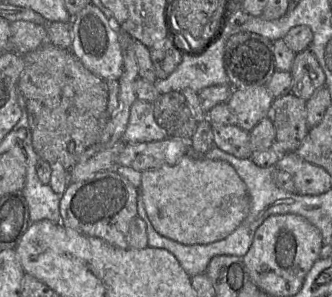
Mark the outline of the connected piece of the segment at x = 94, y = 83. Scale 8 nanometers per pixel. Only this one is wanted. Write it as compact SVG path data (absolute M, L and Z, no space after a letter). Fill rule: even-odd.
M46 41L37 49L23 56L24 69L17 82L25 101L32 146L39 158L51 165L61 164L66 170L76 165L82 153L99 141L109 120L108 90L105 80L88 70L72 53Z

